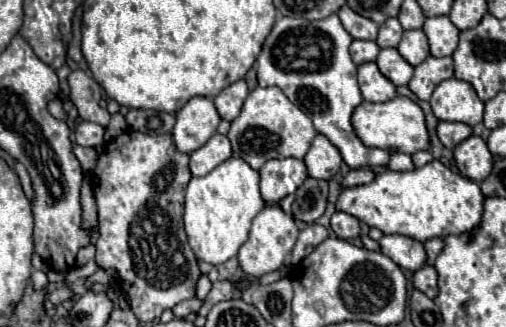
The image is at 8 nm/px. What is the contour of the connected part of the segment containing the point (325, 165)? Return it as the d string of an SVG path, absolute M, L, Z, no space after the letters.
M317 135L311 143L311 149L305 155L309 177L329 181L339 171L341 163L343 159L341 159L339 149L325 135Z

